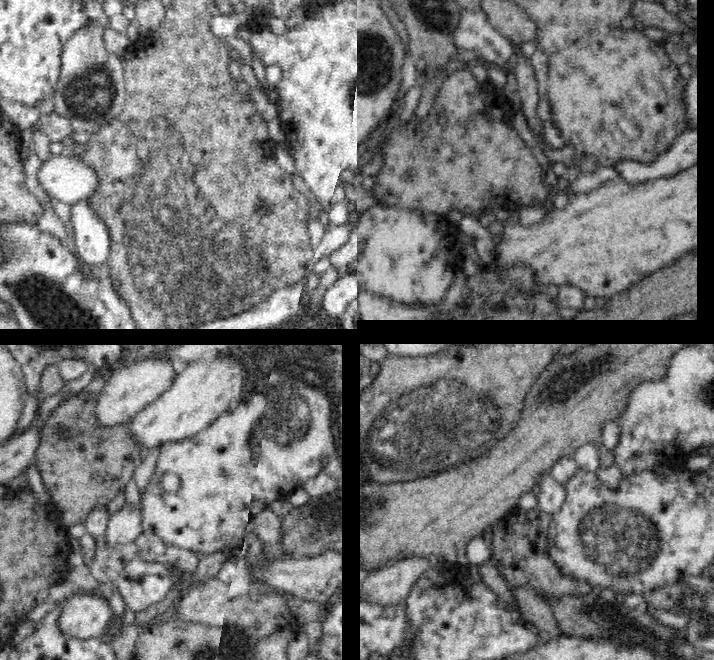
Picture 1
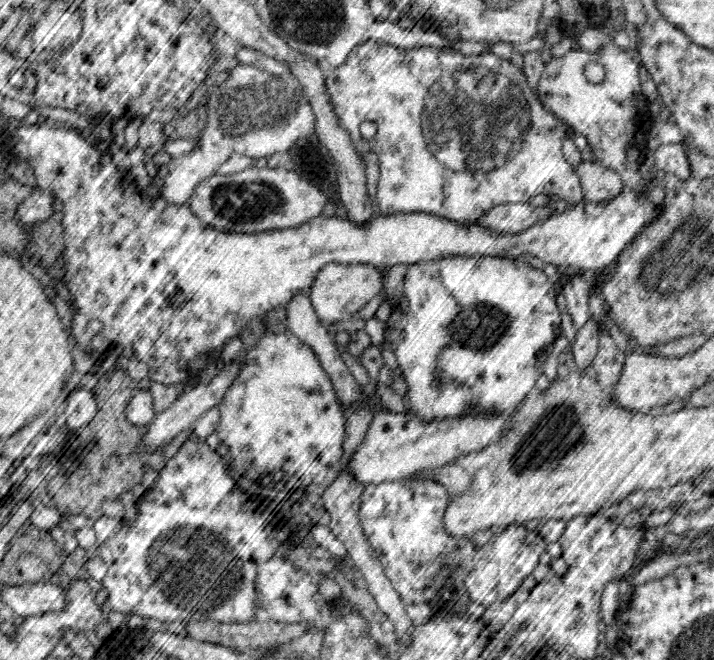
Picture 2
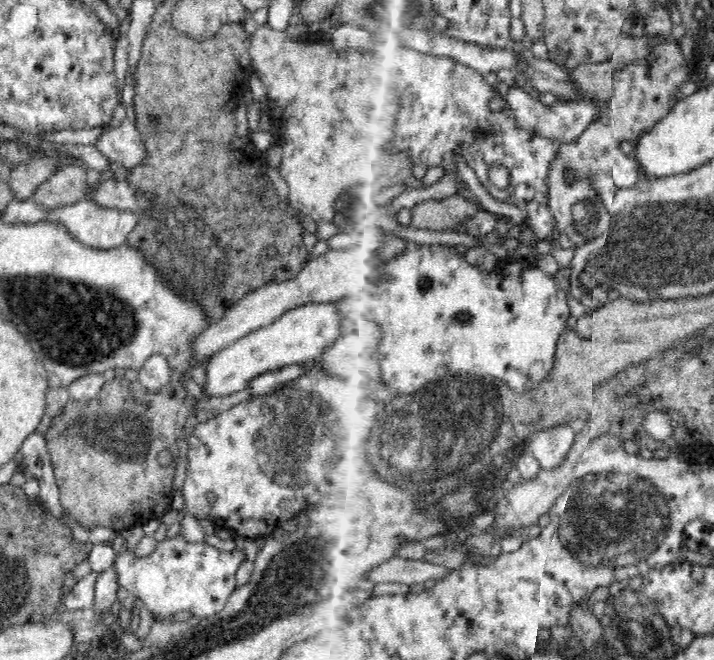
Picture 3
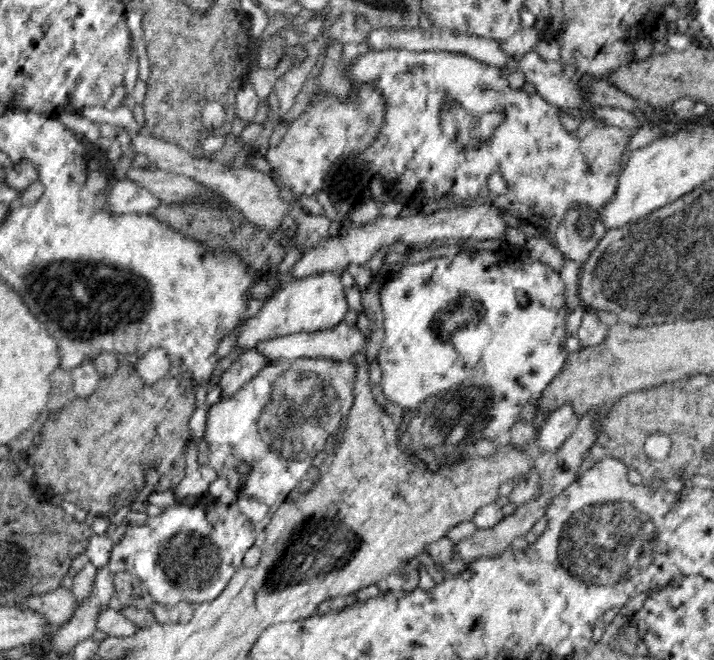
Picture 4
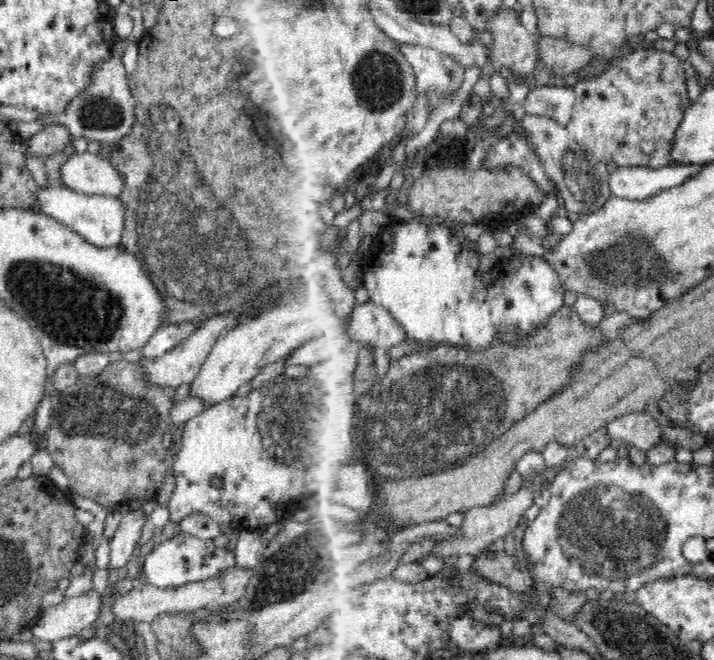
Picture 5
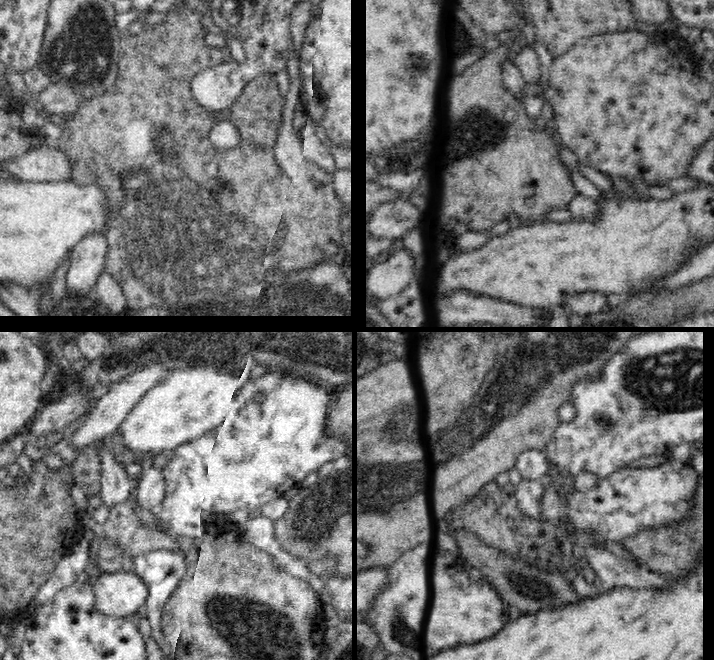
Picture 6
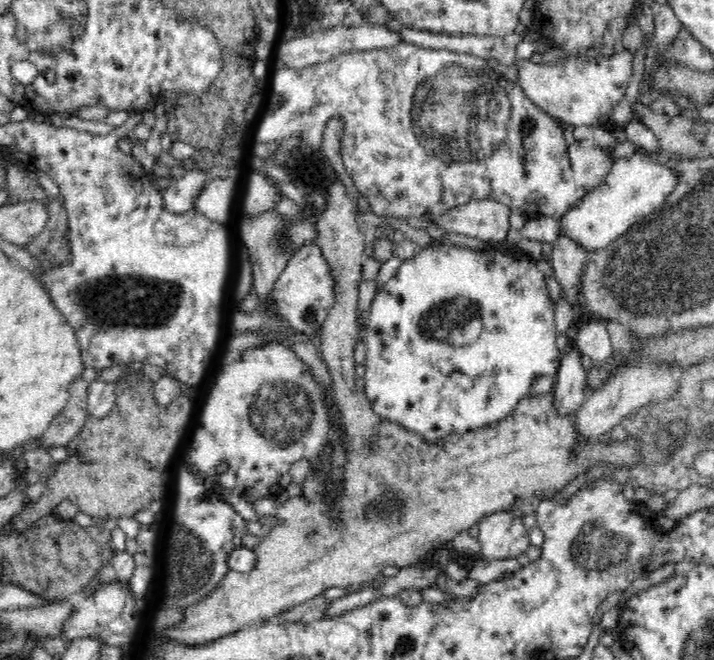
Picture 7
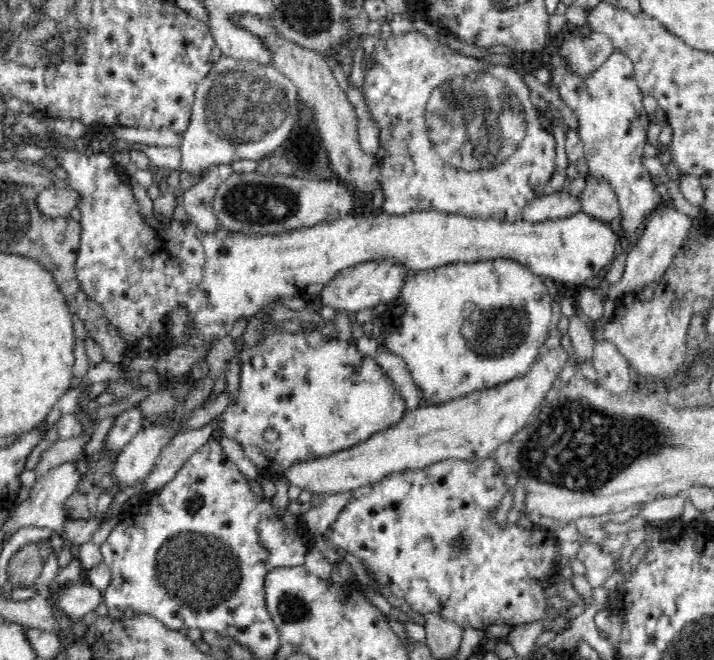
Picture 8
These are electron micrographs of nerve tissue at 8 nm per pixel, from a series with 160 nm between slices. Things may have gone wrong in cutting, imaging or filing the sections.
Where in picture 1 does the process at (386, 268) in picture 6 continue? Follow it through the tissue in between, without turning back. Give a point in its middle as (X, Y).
(351, 287)

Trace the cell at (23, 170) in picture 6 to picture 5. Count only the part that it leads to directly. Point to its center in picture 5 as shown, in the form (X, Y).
(86, 173)

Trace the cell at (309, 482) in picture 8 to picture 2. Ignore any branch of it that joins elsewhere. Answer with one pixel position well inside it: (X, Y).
(398, 446)

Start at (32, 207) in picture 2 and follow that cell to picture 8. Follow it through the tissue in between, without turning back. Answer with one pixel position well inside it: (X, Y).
(53, 202)

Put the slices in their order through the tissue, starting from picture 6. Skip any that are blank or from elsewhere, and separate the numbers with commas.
6, 1, 5, 3, 4, 7, 2, 8

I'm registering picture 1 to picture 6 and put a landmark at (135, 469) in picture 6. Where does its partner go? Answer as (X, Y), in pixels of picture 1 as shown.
(119, 481)

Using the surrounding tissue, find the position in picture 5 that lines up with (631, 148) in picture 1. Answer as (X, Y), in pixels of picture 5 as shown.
(645, 163)

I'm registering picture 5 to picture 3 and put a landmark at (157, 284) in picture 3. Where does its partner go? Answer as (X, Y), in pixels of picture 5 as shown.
(161, 270)

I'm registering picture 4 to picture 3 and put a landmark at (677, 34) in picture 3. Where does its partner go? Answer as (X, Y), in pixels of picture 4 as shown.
(674, 57)

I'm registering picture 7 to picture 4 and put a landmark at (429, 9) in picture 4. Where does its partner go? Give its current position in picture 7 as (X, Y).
(412, 5)

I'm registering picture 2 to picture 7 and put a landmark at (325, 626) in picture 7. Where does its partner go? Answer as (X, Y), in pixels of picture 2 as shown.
(337, 628)

